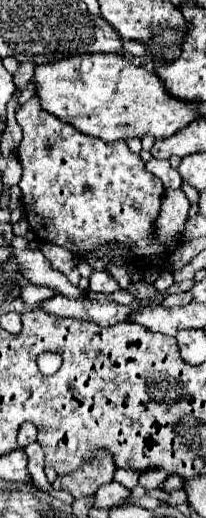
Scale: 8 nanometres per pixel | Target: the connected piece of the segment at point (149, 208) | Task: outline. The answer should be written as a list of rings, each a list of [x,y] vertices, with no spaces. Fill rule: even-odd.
[[[32,97],[16,111],[16,121],[22,127],[22,141],[18,143],[16,157],[24,169],[18,187],[24,195],[22,205],[26,221],[30,223],[36,239],[64,247],[76,257],[86,257],[88,253],[94,253],[104,245],[132,247],[138,257],[132,257],[132,261],[128,263],[132,267],[138,265],[144,271],[150,267],[162,267],[174,255],[174,251],[180,247],[180,241],[174,245],[160,245],[160,241],[156,239],[154,223],[160,213],[164,195],[162,181],[144,169],[144,161],[140,159],[140,155],[128,149],[126,141],[104,143],[96,137],[84,135],[72,125],[58,121],[54,115],[46,113],[40,107],[38,97]]]

